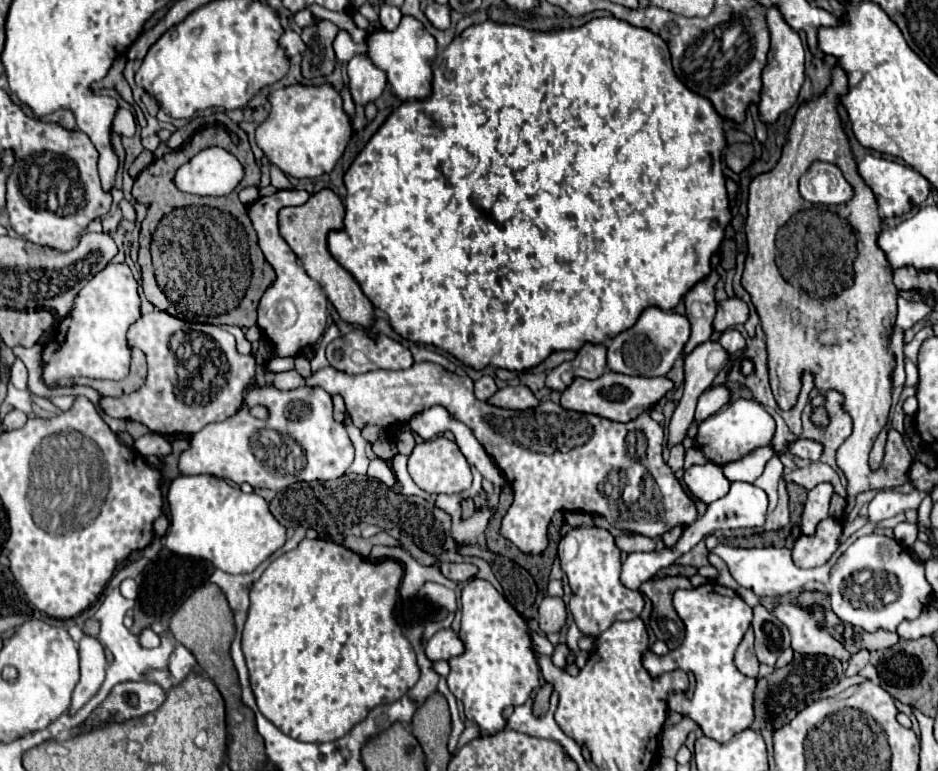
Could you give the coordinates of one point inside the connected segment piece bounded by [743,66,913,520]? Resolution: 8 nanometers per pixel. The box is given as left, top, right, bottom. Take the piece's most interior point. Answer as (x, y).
(860, 365)

